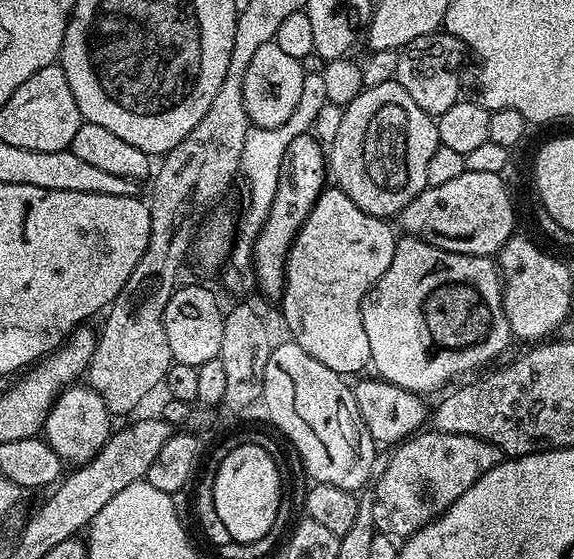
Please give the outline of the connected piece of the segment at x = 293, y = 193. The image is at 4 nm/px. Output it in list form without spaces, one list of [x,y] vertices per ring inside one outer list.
[[[309,133],[295,137],[283,156],[278,189],[275,190],[274,201],[271,203],[266,223],[262,225],[253,249],[256,290],[262,291],[273,301],[280,300],[282,293],[285,292],[285,262],[289,256],[289,250],[303,221],[307,221],[307,213],[311,213],[313,202],[320,197],[326,186],[327,155],[322,144]]]

